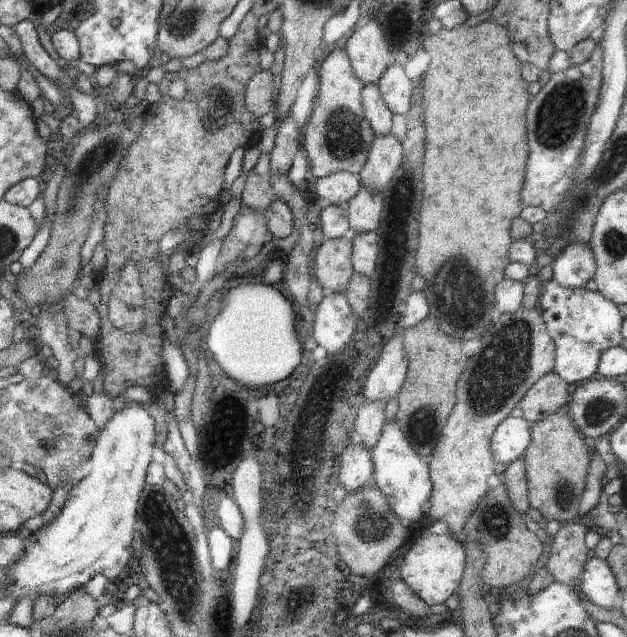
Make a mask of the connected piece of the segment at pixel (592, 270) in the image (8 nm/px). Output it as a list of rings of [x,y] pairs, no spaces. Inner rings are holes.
[[[571,243],[551,263],[553,279],[562,287],[582,289],[596,273],[596,262],[590,245]]]

